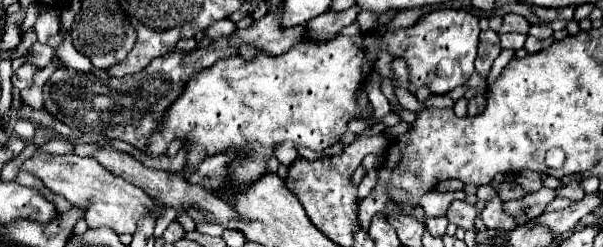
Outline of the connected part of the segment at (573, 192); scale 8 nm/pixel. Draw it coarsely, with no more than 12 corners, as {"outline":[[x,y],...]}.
{"outline":[[579,180],[558,189],[559,196],[572,201],[581,200],[585,192]]}

